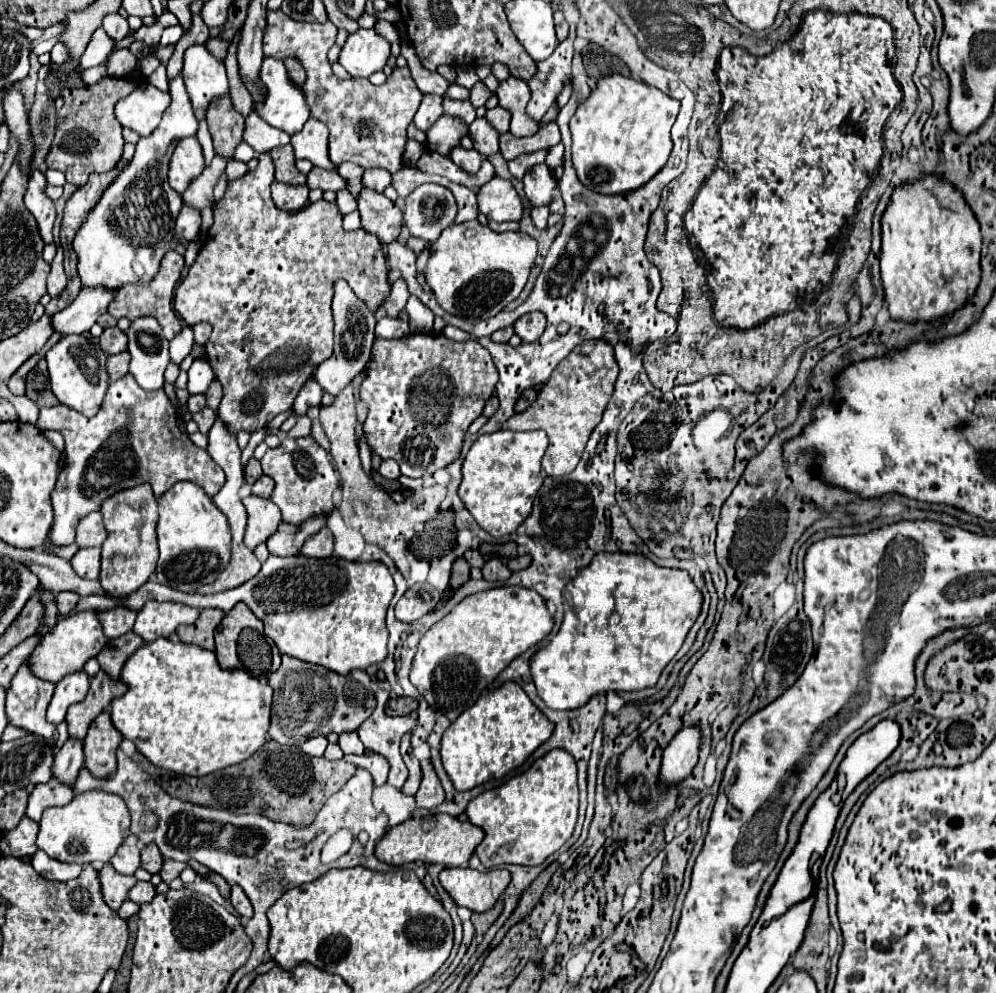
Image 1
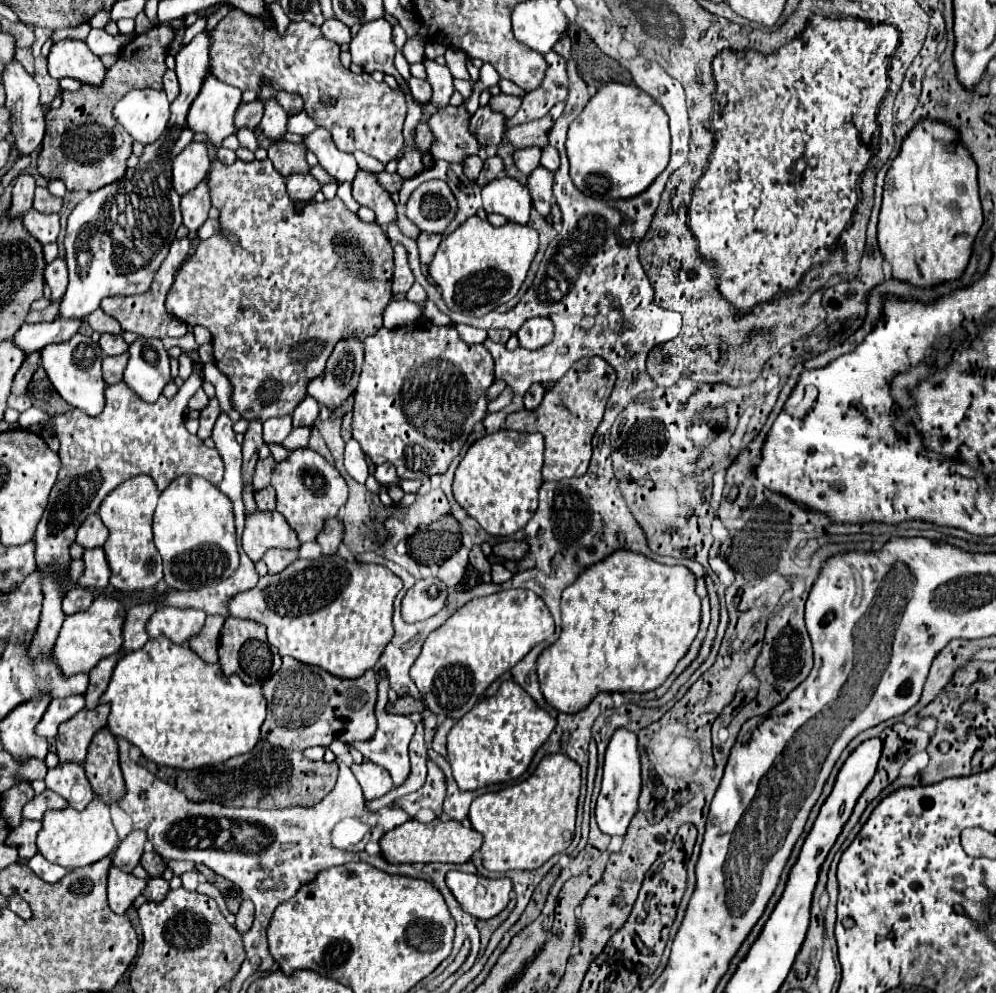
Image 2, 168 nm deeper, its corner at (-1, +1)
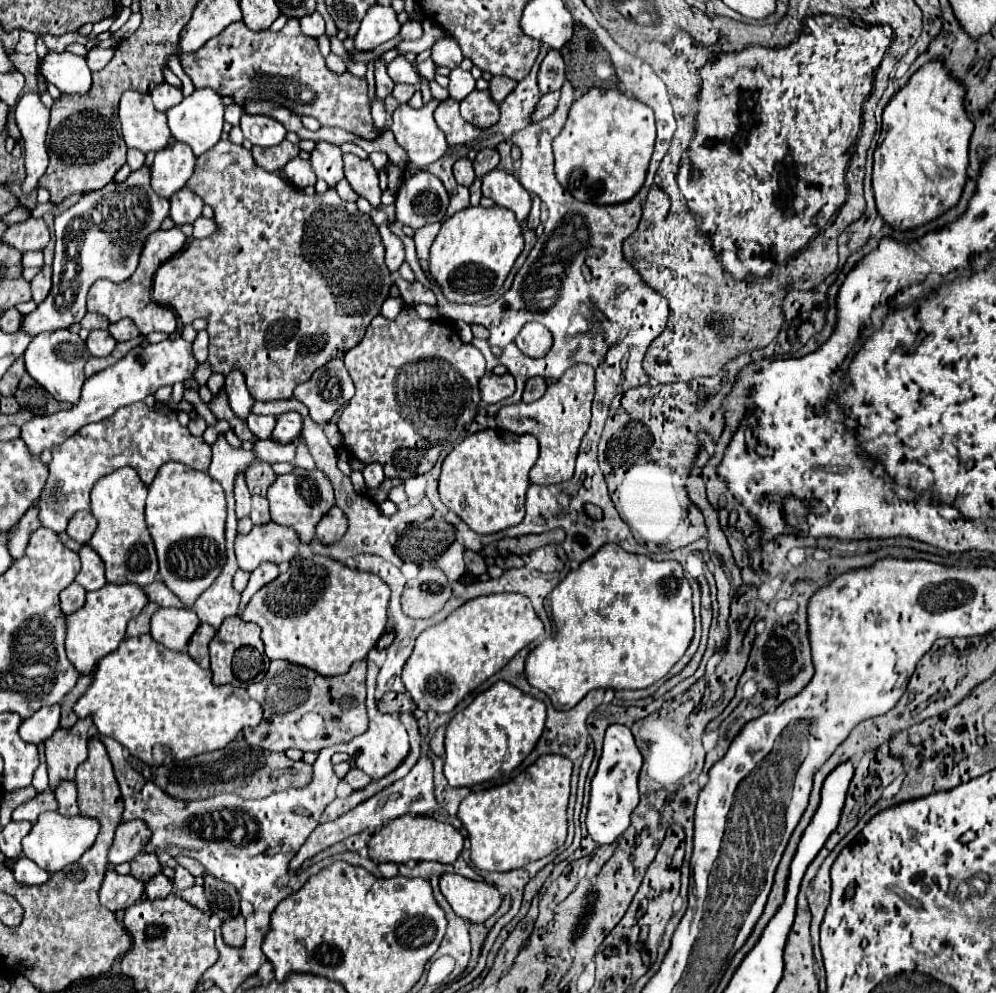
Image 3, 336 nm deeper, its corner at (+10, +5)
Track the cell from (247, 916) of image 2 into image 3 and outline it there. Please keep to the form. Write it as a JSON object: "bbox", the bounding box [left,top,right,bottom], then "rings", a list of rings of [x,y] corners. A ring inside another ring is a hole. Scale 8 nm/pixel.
{"bbox":[223,914,245,948],"rings":[[[241,914],[223,924],[223,942],[233,948],[239,948],[245,942],[245,918]]]}

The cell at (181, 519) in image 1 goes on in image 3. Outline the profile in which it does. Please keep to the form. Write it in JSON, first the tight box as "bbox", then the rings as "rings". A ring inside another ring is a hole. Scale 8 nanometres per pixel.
{"bbox":[145,462,227,608],"rings":[[[165,462],[157,470],[157,476],[149,486],[145,518],[159,556],[159,576],[165,582],[165,586],[175,596],[179,596],[179,600],[187,608],[191,608],[199,594],[215,582],[217,574],[225,566],[225,516],[227,516],[225,492],[221,484],[215,482],[207,472],[193,470],[181,462]]]}

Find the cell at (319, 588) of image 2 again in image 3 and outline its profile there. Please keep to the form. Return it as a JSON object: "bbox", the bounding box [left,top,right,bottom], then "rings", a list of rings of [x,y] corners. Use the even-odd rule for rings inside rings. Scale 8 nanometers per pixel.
{"bbox":[241,556,389,676],"rings":[[[313,556],[293,562],[287,572],[277,576],[275,582],[263,586],[251,598],[241,618],[245,622],[255,622],[257,626],[261,626],[261,640],[265,644],[265,654],[269,660],[287,660],[291,664],[301,664],[321,676],[341,676],[349,672],[353,662],[365,660],[367,652],[385,632],[387,604],[389,588],[375,574],[351,570],[327,556]]]}

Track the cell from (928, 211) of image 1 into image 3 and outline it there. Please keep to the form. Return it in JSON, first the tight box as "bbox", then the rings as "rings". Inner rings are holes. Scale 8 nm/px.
{"bbox":[873,60,973,230],"rings":[[[931,60],[923,64],[903,88],[899,88],[887,106],[883,108],[881,140],[873,152],[873,192],[877,210],[887,224],[899,230],[909,230],[913,226],[927,224],[939,214],[949,210],[961,198],[965,186],[967,170],[967,150],[969,138],[973,134],[973,122],[965,112],[965,86],[947,70],[943,60]]]}

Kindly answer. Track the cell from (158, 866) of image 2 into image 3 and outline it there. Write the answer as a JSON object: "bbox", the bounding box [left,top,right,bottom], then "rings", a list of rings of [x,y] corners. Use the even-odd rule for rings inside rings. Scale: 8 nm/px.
{"bbox":[131,852,161,882],"rings":[[[141,852],[137,854],[137,858],[131,860],[131,876],[135,876],[137,880],[147,882],[149,878],[153,878],[159,872],[161,872],[161,864],[157,856],[151,852]]]}

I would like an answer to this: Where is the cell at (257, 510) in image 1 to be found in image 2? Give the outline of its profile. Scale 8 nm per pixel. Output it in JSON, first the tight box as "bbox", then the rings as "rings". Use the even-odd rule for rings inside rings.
{"bbox":[242,512,298,562],"rings":[[[250,512],[242,534],[242,548],[250,560],[258,562],[268,548],[298,548],[296,532],[288,526],[280,512]]]}

